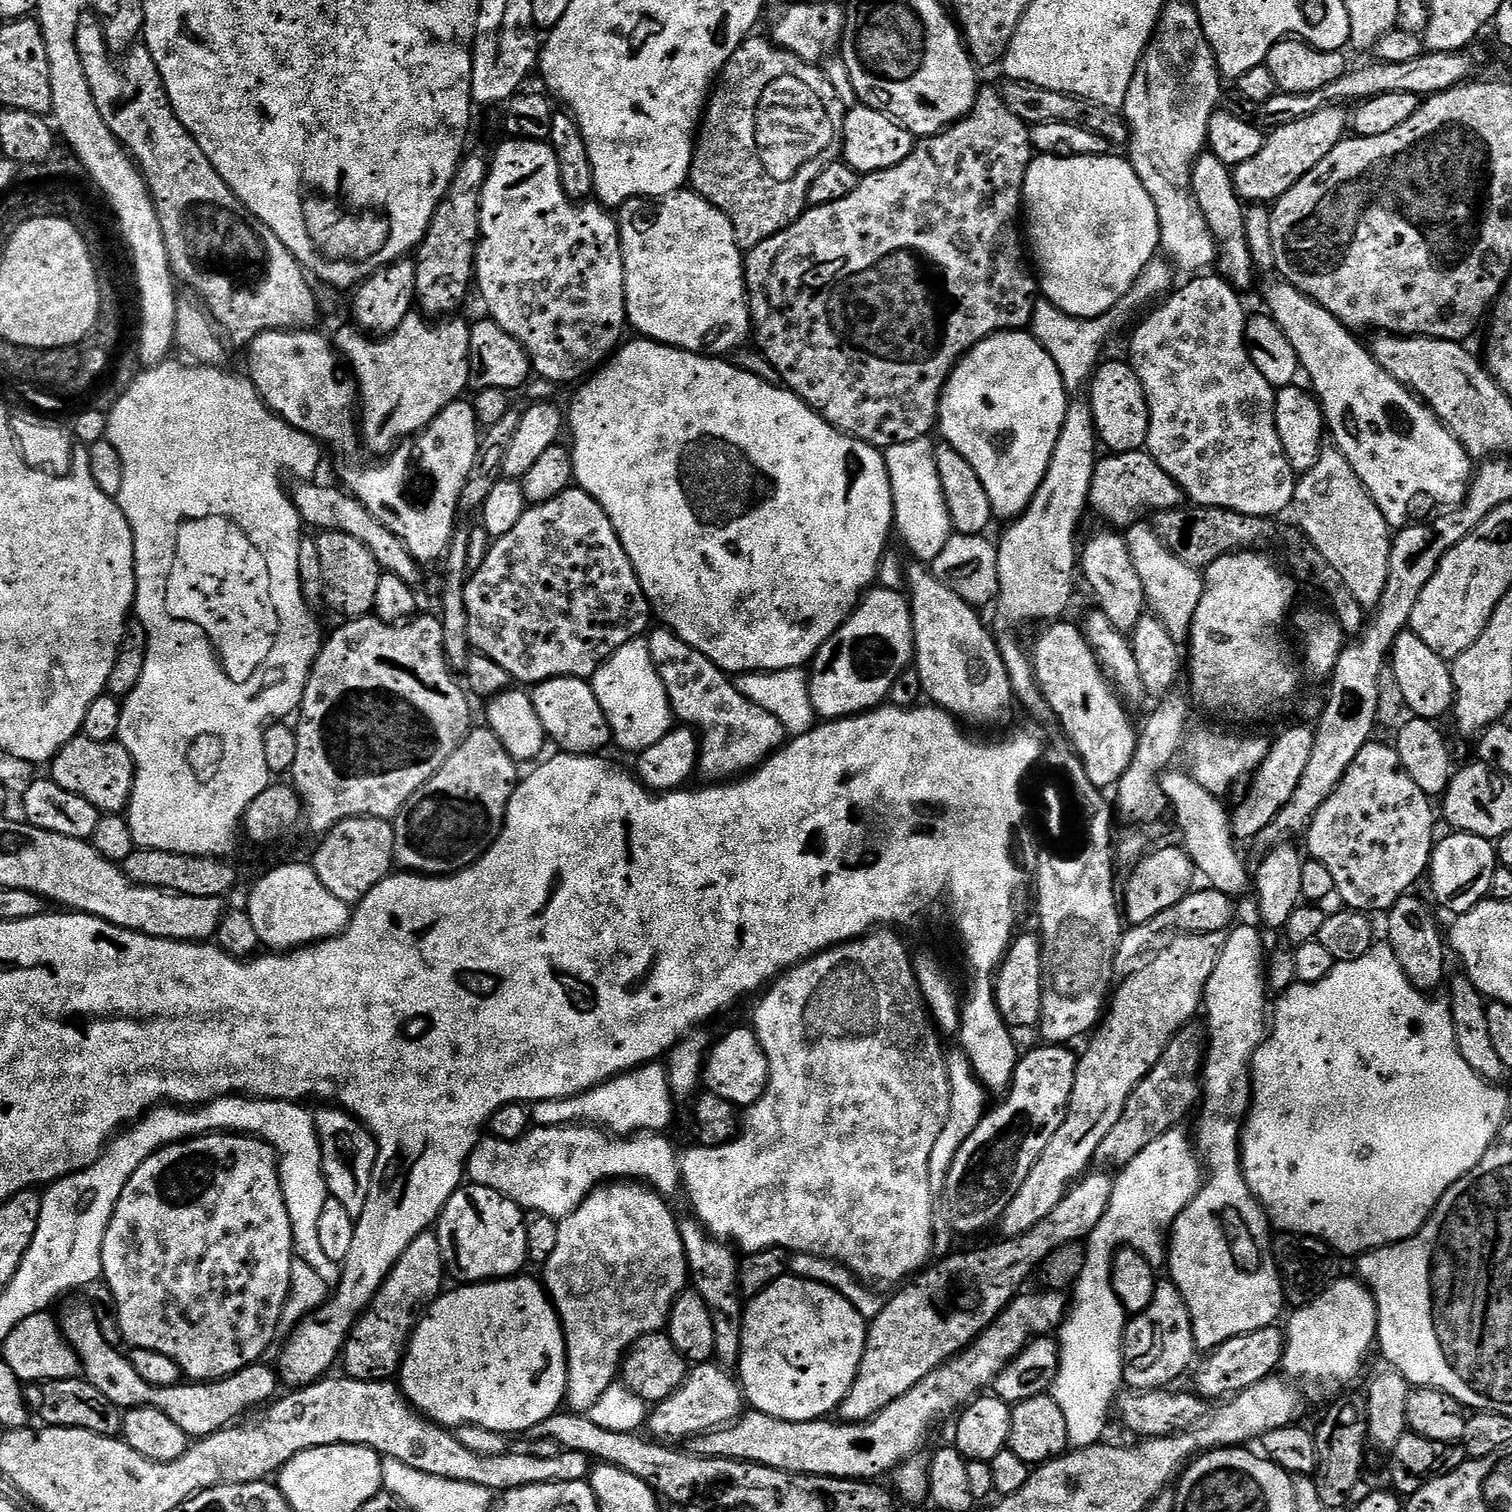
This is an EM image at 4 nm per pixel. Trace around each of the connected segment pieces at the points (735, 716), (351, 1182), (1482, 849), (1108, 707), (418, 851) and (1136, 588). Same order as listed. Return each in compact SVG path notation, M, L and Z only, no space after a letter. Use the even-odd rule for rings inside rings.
M667 626L653 627L646 639L650 658L654 662L654 670L658 670L658 678L662 678L662 686L666 686L668 701L672 707L672 715L681 725L695 728L700 737L699 771L705 772L712 782L727 782L739 778L757 768L785 743L786 733L782 722L770 714L770 710L762 710L750 698L746 698L736 689L729 673L719 668L706 654L694 650L686 641L680 640L678 634Z
M324 1106L321 1112L315 1113L316 1133L320 1139L320 1153L322 1154L322 1170L328 1183L328 1195L333 1201L340 1203L340 1208L351 1218L359 1218L362 1210L366 1210L366 1198L370 1198L370 1182L374 1174L376 1161L376 1137L367 1124L363 1124L339 1106Z
M1453 831L1445 840L1435 841L1426 873L1427 883L1432 883L1432 896L1451 914L1468 912L1488 896L1490 878L1498 866L1498 848L1493 841Z
M1066 621L1049 623L1032 645L1030 654L1036 680L1049 711L1060 718L1060 724L1084 764L1090 782L1108 790L1119 784L1122 774L1126 774L1136 753L1139 735L1122 704L1123 699L1105 676L1081 627Z
M486 726L473 727L458 750L430 778L430 782L418 789L406 802L394 821L395 863L403 871L415 872L425 876L451 876L475 864L488 847L496 840L496 835L504 828L504 815L512 797L512 790L518 783L517 761L506 754L502 742Z
M1107 531L1094 533L1085 544L1083 541L1078 568L1096 595L1098 611L1110 618L1114 630L1130 634L1146 614L1146 590L1142 586L1142 578L1138 578L1138 570L1134 570L1134 558L1130 558L1127 539L1119 531Z

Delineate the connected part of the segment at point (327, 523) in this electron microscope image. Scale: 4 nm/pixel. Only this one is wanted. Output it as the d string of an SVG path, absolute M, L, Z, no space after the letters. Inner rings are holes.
M316 482L300 483L304 484L298 485L296 489L293 487L290 495L301 521L307 527L309 524L320 532L341 532L350 534L350 538L358 538L358 542L362 542L362 546L366 546L366 550L370 550L370 554L378 558L384 572L394 573L407 584L417 583L421 569L416 559L408 553L404 543L394 534L390 534L390 530L386 530L386 526L382 526L382 522L378 522L378 518L374 518L374 514L370 514L370 510L366 510L366 506L362 506L362 502L358 502L355 496L340 486L327 488L324 484L312 484Z

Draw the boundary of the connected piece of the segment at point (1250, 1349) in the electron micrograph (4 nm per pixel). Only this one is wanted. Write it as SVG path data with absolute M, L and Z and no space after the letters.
M1273 1326L1259 1328L1222 1342L1205 1355L1208 1357L1201 1364L1199 1361L1195 1365L1194 1371L1191 1373L1191 1376L1193 1375L1192 1384L1190 1384L1191 1391L1198 1396L1203 1396L1209 1402L1219 1401L1221 1398L1228 1398L1233 1394L1247 1393L1250 1386L1268 1379L1281 1367L1284 1361L1285 1335L1283 1327Z

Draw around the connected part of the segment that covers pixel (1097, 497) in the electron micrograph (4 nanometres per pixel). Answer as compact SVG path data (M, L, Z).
M1117 452L1097 459L1092 485L1088 491L1088 503L1091 511L1096 511L1104 520L1109 520L1111 527L1116 530L1127 530L1141 519L1143 512L1155 514L1168 512L1171 508L1181 507L1186 497L1179 486L1154 462L1147 452Z

